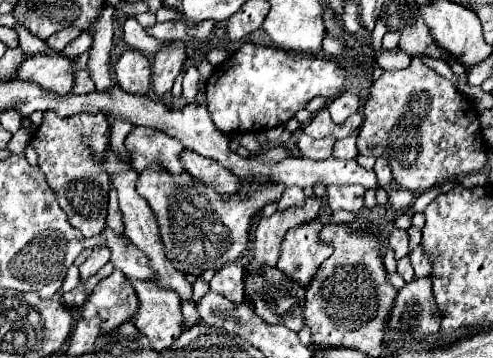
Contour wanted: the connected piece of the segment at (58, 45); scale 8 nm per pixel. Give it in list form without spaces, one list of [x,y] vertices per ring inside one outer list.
[[[68,28],[68,30],[60,30],[60,32],[52,34],[46,42],[50,44],[50,48],[52,48],[52,50],[62,52],[62,48],[64,48],[68,42],[72,42],[76,36],[80,36],[80,34],[82,34],[80,30],[72,30],[72,28]]]

